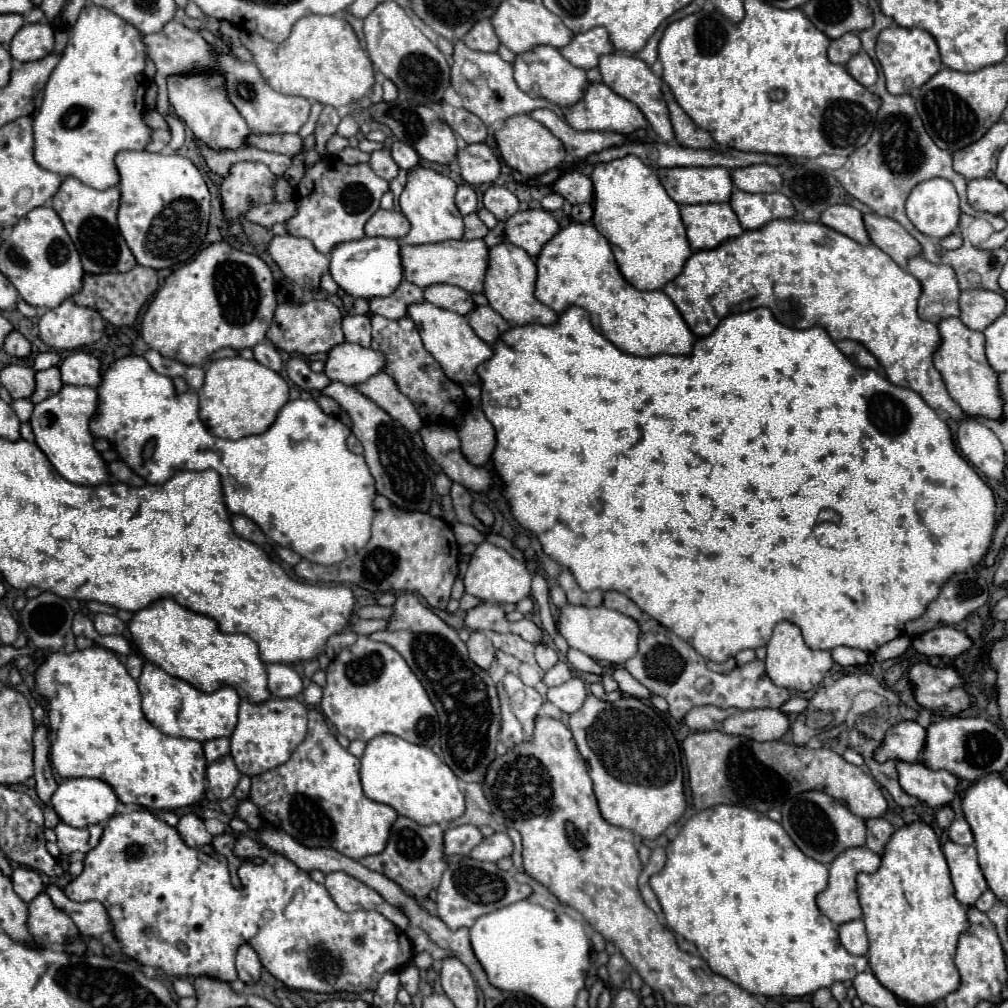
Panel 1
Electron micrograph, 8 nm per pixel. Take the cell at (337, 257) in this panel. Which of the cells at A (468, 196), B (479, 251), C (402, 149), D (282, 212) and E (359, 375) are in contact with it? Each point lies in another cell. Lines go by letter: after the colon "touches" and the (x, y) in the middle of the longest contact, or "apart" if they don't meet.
A: apart
B: touches (400, 261)
C: apart
D: apart
E: apart

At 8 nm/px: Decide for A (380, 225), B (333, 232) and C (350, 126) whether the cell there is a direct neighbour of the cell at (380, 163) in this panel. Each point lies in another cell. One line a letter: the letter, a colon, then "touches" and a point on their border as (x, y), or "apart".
A: apart
B: touches (376, 173)
C: apart

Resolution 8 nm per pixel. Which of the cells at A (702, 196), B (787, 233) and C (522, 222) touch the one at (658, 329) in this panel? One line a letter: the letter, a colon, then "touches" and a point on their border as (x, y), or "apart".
A: apart
B: touches (679, 312)
C: touches (546, 242)

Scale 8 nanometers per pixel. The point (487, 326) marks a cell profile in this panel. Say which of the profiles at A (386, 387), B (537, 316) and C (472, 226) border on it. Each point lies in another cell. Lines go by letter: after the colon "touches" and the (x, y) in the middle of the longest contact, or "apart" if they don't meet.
A: apart
B: touches (499, 314)
C: apart

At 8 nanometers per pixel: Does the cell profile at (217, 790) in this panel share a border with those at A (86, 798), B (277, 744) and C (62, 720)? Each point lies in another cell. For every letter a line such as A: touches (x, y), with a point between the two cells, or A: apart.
A: apart
B: touches (235, 764)
C: touches (205, 781)

